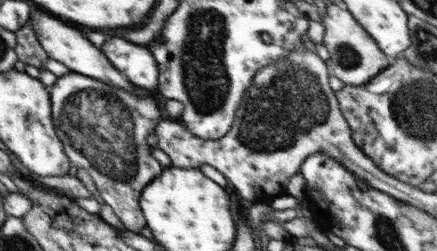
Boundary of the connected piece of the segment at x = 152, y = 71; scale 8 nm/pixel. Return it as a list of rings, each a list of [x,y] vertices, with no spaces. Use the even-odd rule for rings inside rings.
[[[114,37],[102,45],[102,51],[136,86],[149,90],[158,89],[159,63],[150,48]]]

